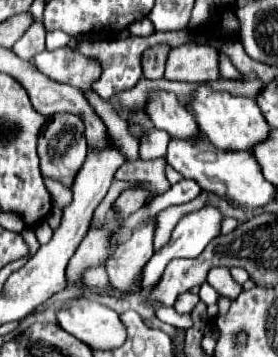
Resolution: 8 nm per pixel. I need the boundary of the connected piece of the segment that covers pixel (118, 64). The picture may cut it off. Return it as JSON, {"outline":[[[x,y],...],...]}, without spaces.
{"outline":[[[182,29],[182,31],[170,31],[170,33],[152,33],[148,37],[128,37],[128,39],[104,39],[104,41],[84,41],[82,45],[76,47],[76,51],[84,53],[84,55],[92,55],[100,61],[102,65],[102,77],[94,83],[94,91],[102,97],[102,99],[110,99],[116,93],[128,91],[132,89],[140,79],[142,79],[142,53],[150,47],[156,45],[168,45],[168,47],[180,47],[182,43],[190,41],[190,33],[194,33],[192,29]]]}

